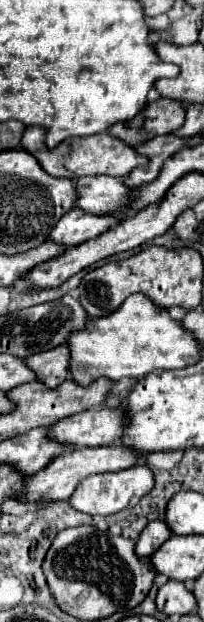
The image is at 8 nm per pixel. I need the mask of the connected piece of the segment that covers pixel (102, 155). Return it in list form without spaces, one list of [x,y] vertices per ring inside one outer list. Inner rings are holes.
[[[41,125],[27,127],[21,139],[21,147],[27,149],[41,163],[41,167],[53,177],[77,179],[83,175],[111,175],[111,177],[123,179],[125,177],[123,173],[129,175],[137,165],[145,165],[145,157],[141,157],[141,153],[137,153],[135,147],[123,143],[121,139],[109,133],[97,133],[93,137],[75,137],[75,139],[63,141],[55,149],[47,149],[45,135],[47,135],[47,129]]]

